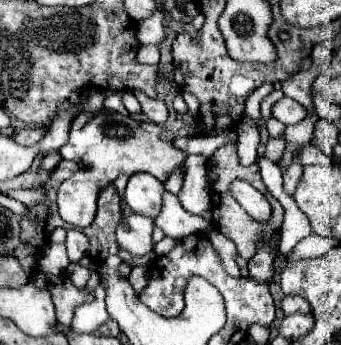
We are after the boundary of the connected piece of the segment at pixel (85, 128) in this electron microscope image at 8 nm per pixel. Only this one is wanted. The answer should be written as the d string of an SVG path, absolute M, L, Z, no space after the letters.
M79 112L69 128L69 140L59 148L61 156L75 160L80 169L66 179L57 190L59 216L79 228L93 222L97 210L97 194L103 186L111 184L121 172L127 176L135 172L149 172L157 180L165 182L167 176L179 166L183 168L185 154L171 146L175 136L165 132L161 126L153 124L145 114L121 116L113 112Z

